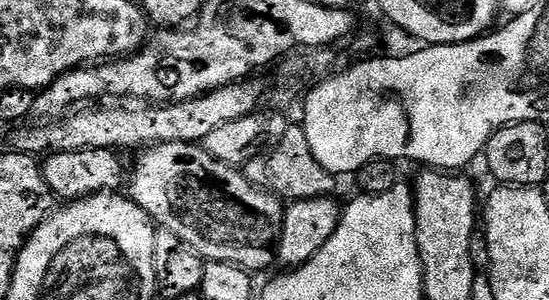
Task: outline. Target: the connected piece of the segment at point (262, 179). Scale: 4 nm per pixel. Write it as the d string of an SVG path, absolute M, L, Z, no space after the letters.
M297 123L290 124L287 135L283 135L279 147L248 161L243 166L243 172L255 187L259 187L265 193L273 193L285 203L336 194L338 178L328 173L319 163L319 159L315 159L311 143L307 143L305 130Z

